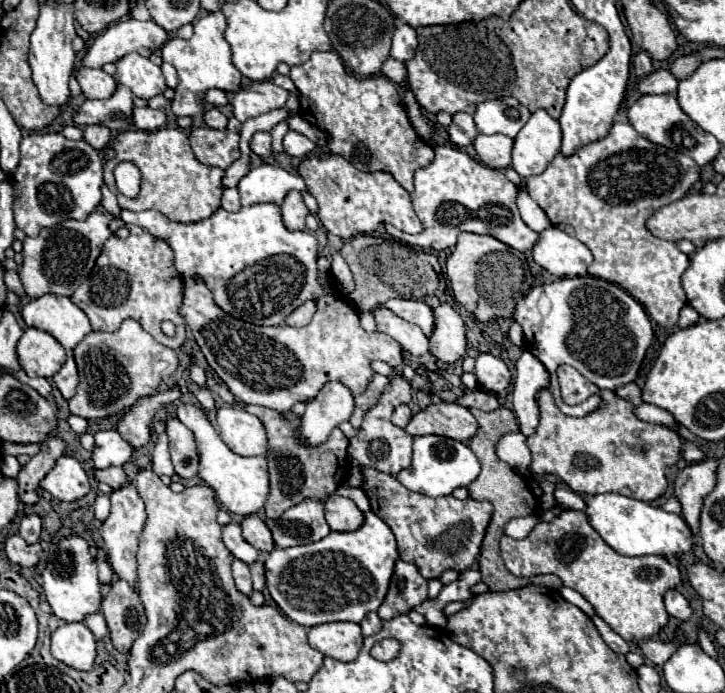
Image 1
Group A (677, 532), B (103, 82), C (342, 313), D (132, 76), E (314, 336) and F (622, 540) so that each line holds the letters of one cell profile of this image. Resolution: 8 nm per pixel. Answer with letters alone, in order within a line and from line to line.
A F
B
C E
D

